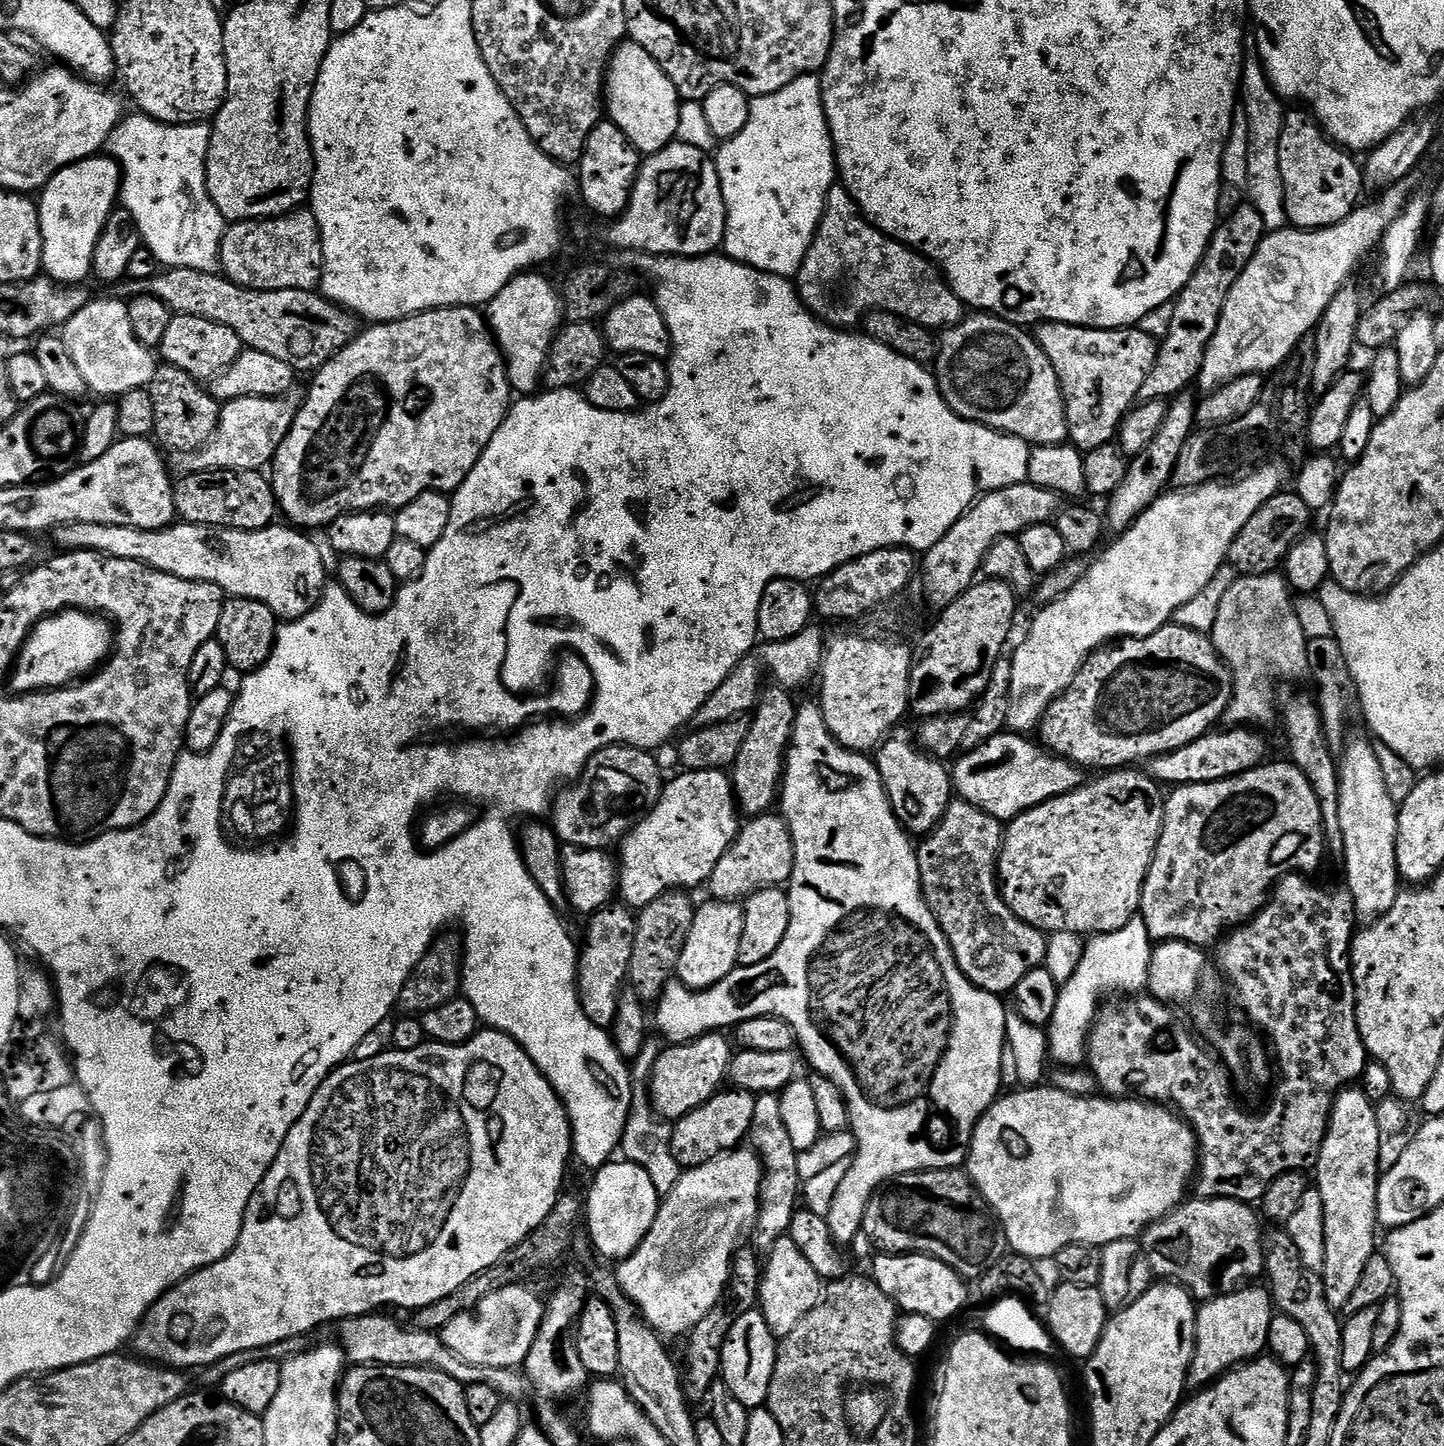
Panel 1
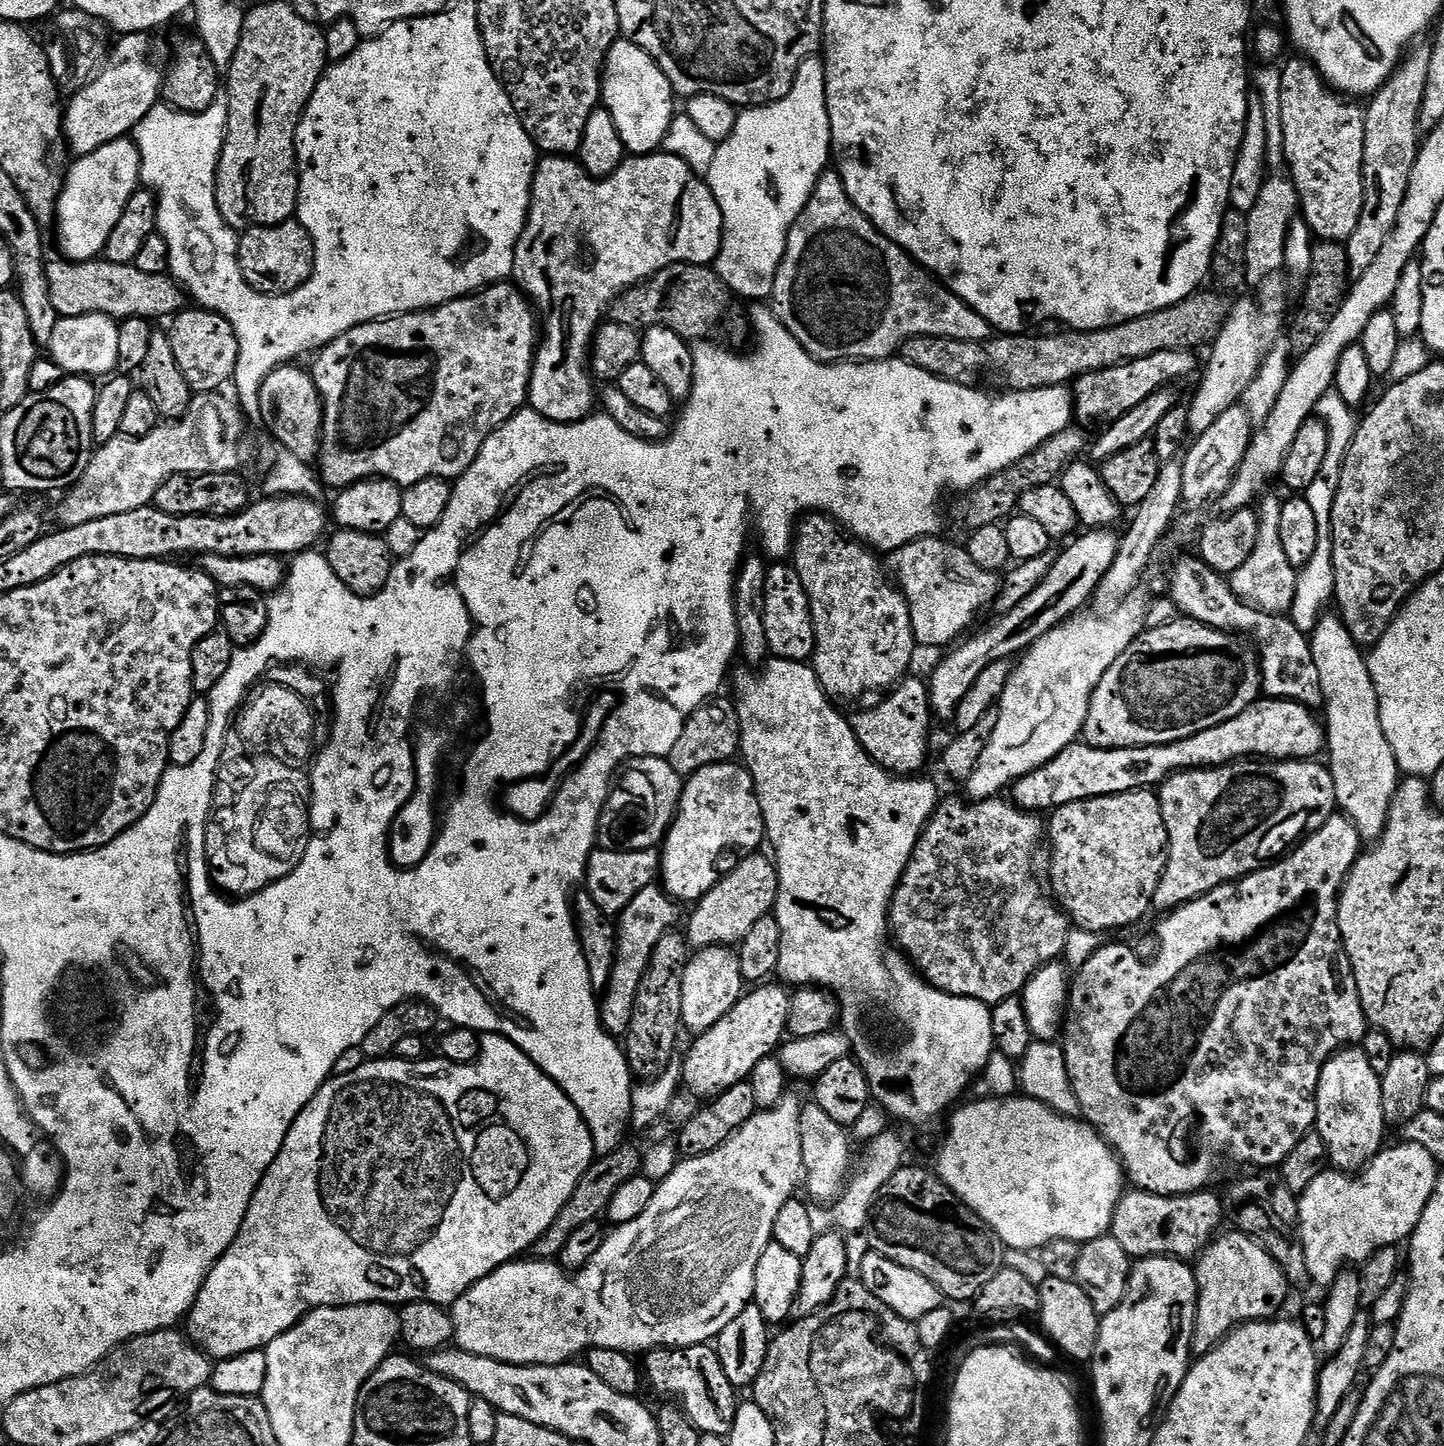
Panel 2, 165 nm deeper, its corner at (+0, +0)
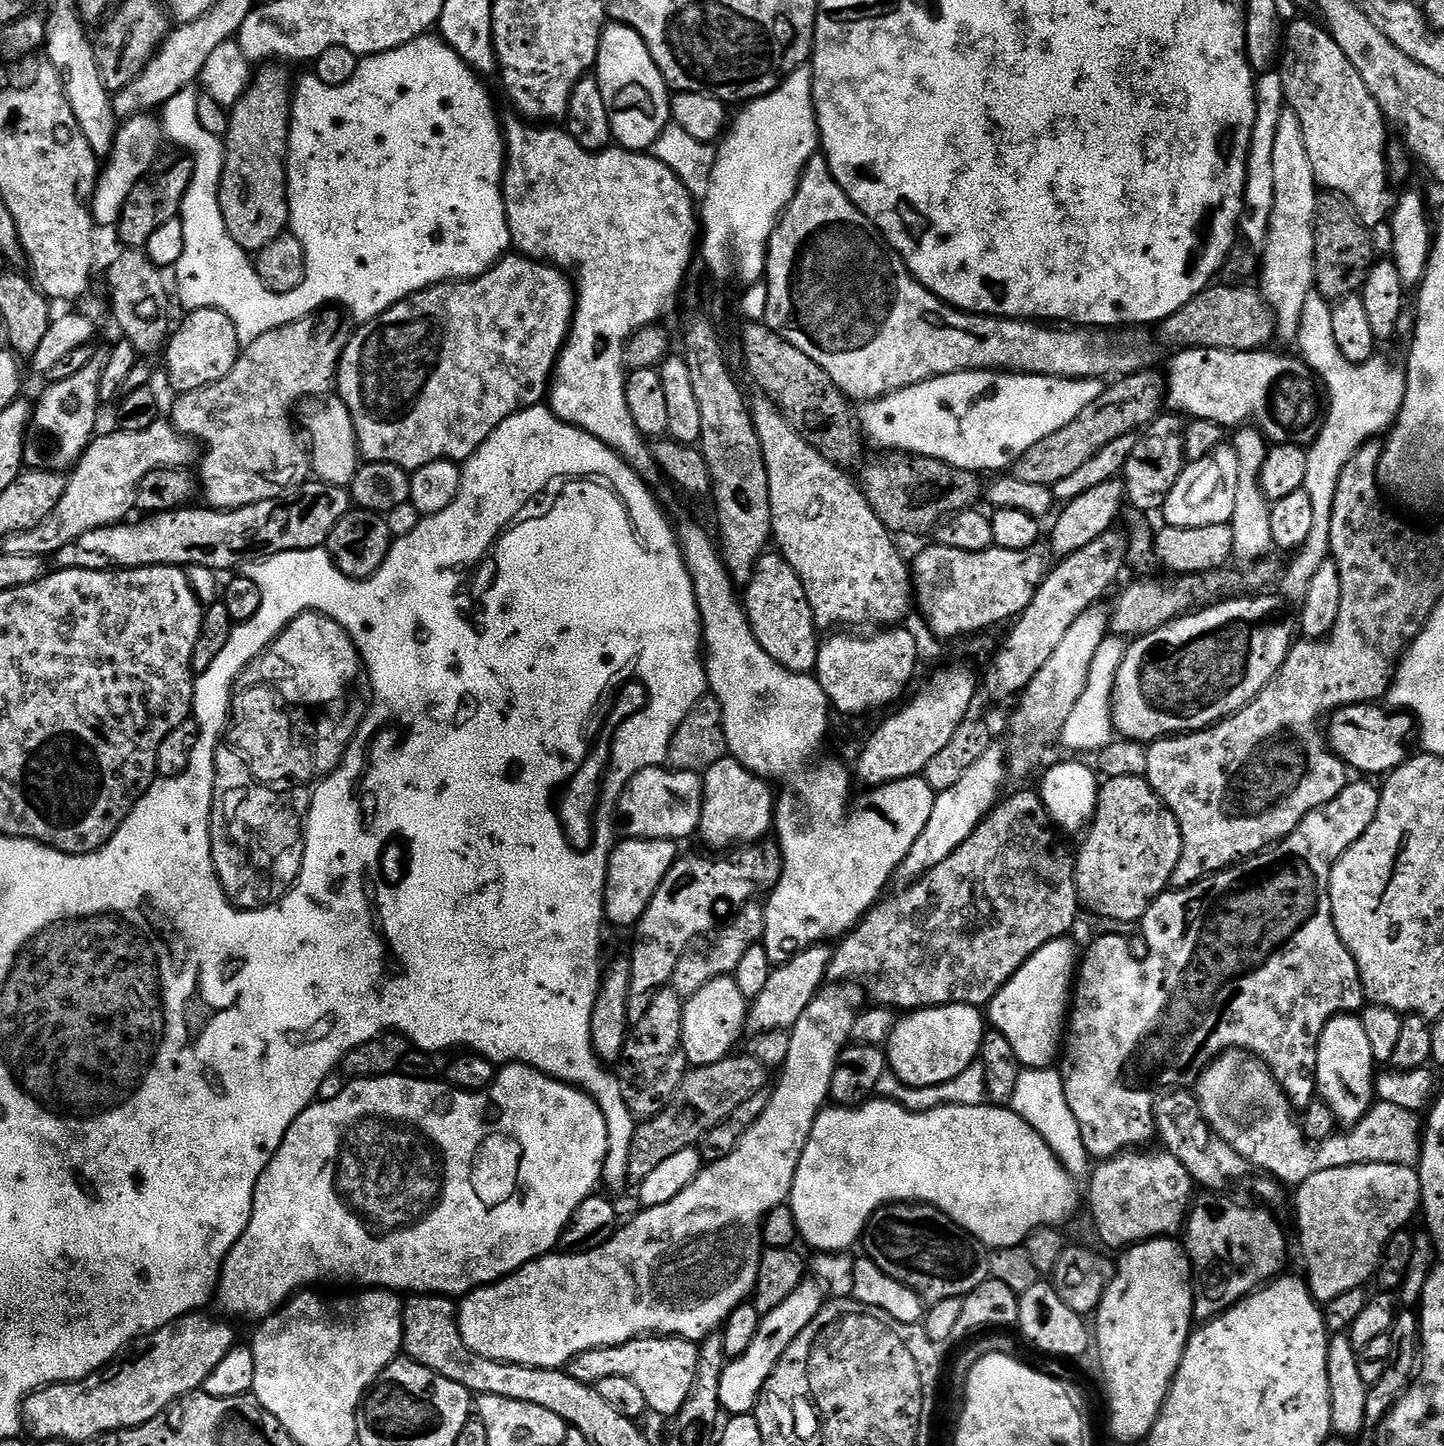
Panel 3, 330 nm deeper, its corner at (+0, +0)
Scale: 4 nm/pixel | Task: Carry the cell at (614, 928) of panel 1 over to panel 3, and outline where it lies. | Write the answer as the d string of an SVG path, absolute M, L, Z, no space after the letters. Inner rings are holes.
M771 843L737 846L727 854L713 855L716 856L713 860L708 856L684 855L677 859L634 929L636 941L630 951L629 1025L642 1022L646 1010L650 1010L650 1002L654 1002L654 994L671 985L678 958L682 958L694 941L709 935L721 922L727 922L737 912L747 909L756 895L767 897L779 882L784 859L779 843Z

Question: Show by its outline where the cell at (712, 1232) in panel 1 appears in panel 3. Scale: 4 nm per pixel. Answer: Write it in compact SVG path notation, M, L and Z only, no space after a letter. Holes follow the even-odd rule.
M836 982L825 987L822 994L817 995L816 999L810 1002L810 1006L806 1006L806 1010L802 1010L802 1018L798 1018L796 1025L790 1029L790 1054L786 1054L786 1062L779 1073L779 1075L781 1074L780 1081L777 1082L776 1089L774 1089L775 1084L771 1089L768 1105L765 1112L762 1113L762 1118L758 1118L758 1122L754 1122L754 1126L750 1126L750 1130L746 1130L746 1134L742 1134L738 1146L734 1146L734 1150L730 1150L730 1154L726 1154L726 1158L711 1161L707 1166L704 1166L697 1177L676 1198L672 1198L665 1205L654 1205L640 1210L640 1213L625 1228L624 1225L617 1227L610 1242L598 1246L598 1250L590 1250L586 1254L574 1254L573 1256L563 1254L542 1256L538 1260L530 1261L526 1266L522 1266L502 1280L496 1280L493 1284L485 1284L482 1288L474 1288L467 1293L458 1304L460 1333L466 1346L470 1350L474 1350L474 1354L482 1354L482 1358L490 1358L503 1364L521 1364L527 1368L563 1369L578 1354L589 1352L595 1348L618 1346L641 1336L680 1336L684 1340L700 1342L715 1333L727 1321L732 1311L739 1308L753 1295L758 1278L760 1258L766 1248L762 1235L764 1219L766 1214L770 1214L770 1210L785 1203L792 1195L794 1178L798 1174L798 1162L806 1150L806 1142L814 1130L814 1122L829 1103L828 1091L830 1090L830 1078L834 1078L834 1066L841 1054L844 1053L846 1045L852 1040L858 1009L865 1003L865 1000L865 993L855 983Z

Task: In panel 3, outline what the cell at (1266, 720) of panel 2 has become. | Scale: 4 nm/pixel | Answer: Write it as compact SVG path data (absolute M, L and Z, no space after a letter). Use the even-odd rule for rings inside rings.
M1376 702L1347 704L1345 708L1339 708L1337 712L1331 713L1326 720L1326 739L1329 748L1353 773L1360 772L1356 774L1363 774L1368 778L1380 775L1383 777L1404 763L1410 755L1408 735L1411 732L1413 735L1414 732L1414 720L1411 715L1393 714L1387 707L1380 707L1384 706Z

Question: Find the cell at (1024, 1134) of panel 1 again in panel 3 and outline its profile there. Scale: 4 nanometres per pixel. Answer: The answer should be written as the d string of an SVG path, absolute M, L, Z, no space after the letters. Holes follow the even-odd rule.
M873 1098L870 1100L864 1101L862 1104L857 1104L855 1106L828 1106L825 1107L824 1111L820 1113L820 1117L816 1119L814 1122L814 1130L810 1134L810 1138L806 1142L806 1150L802 1154L802 1158L798 1162L798 1174L794 1178L794 1186L792 1187L792 1195L790 1197L790 1207L792 1209L792 1213L794 1214L794 1218L796 1219L796 1231L798 1233L799 1239L801 1241L805 1240L806 1243L809 1244L810 1249L815 1250L817 1253L847 1253L848 1248L857 1247L858 1241L864 1235L864 1229L868 1227L869 1218L877 1212L880 1208L887 1208L889 1204L929 1204L930 1206L934 1206L938 1210L942 1210L945 1214L951 1218L955 1224L958 1226L962 1226L966 1231L974 1238L978 1238L985 1246L989 1249L995 1250L997 1248L1018 1248L1021 1247L1028 1238L1029 1235L1033 1231L1038 1228L1047 1228L1049 1226L1064 1226L1064 1223L1067 1222L1068 1219L1071 1218L1072 1215L1076 1212L1076 1207L1081 1207L1082 1204L1082 1192L1076 1189L1077 1181L1074 1177L1064 1168L1062 1162L1059 1157L1052 1152L1050 1146L1046 1141L1039 1136L1038 1133L1035 1132L1034 1127L1030 1126L1030 1124L1024 1121L1019 1114L1012 1111L1011 1107L1008 1106L997 1106L995 1104L989 1104L987 1102L982 1103L976 1106L964 1106L964 1105L946 1105L944 1107L936 1108L936 1109L928 1109L925 1112L912 1112L909 1109L906 1109L901 1104L897 1104L894 1100L887 1100L881 1098ZM844 1180L861 1180L862 1183L868 1184L872 1183L873 1188L840 1188L844 1184ZM956 1180L960 1184L964 1184L964 1188L952 1188L956 1184ZM944 1183L948 1188L932 1188L935 1184Z

